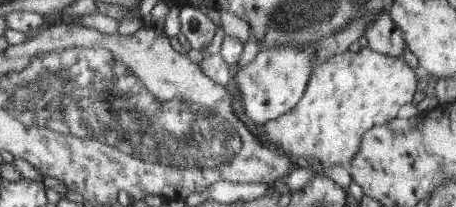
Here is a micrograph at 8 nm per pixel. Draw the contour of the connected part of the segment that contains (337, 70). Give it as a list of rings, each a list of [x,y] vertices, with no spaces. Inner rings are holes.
[[[368,47],[360,48],[357,52],[347,50],[315,65],[306,95],[301,98],[298,105],[280,118],[263,125],[266,140],[273,142],[279,150],[291,155],[299,164],[304,164],[313,156],[319,158],[325,165],[339,163],[350,168],[355,154],[358,153],[363,134],[373,126],[381,125],[389,120],[393,121],[399,107],[409,103],[411,97],[416,95],[415,87],[417,87],[417,77],[413,69],[405,65],[402,57],[383,55],[371,51]]]

